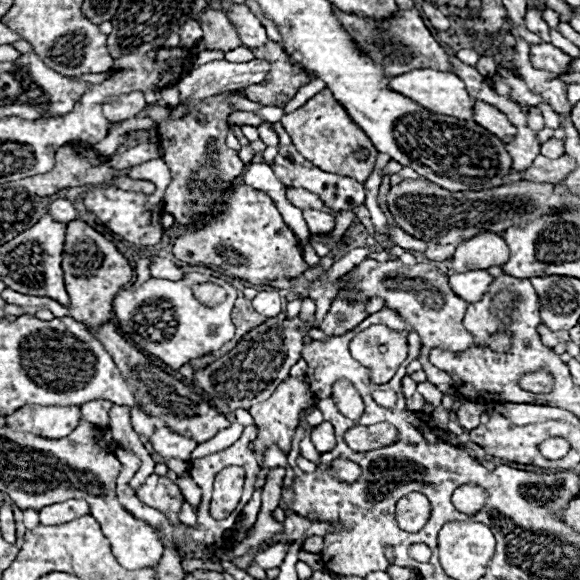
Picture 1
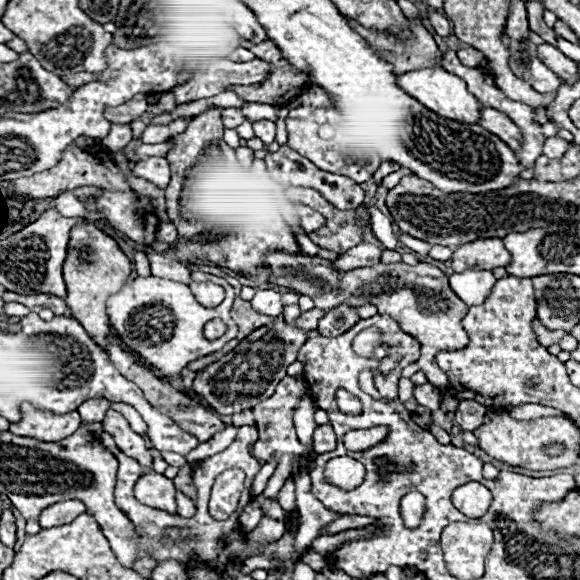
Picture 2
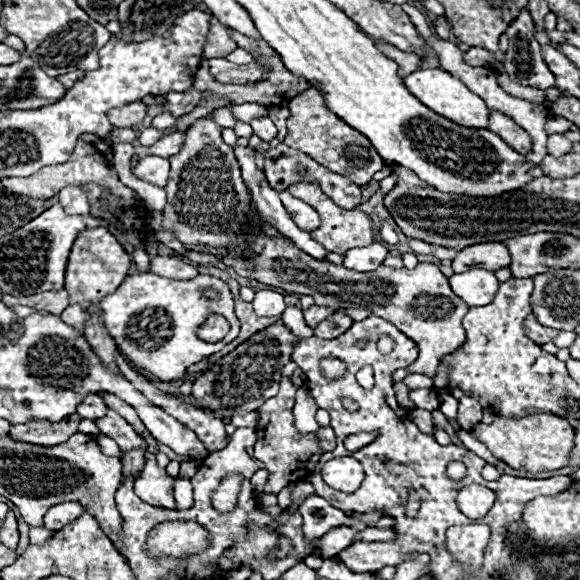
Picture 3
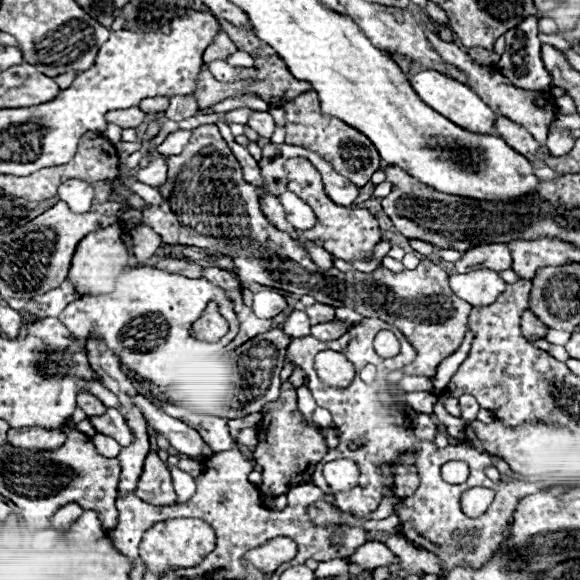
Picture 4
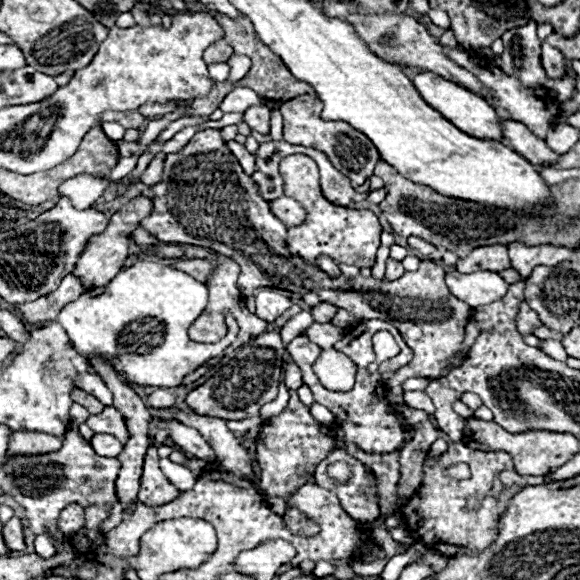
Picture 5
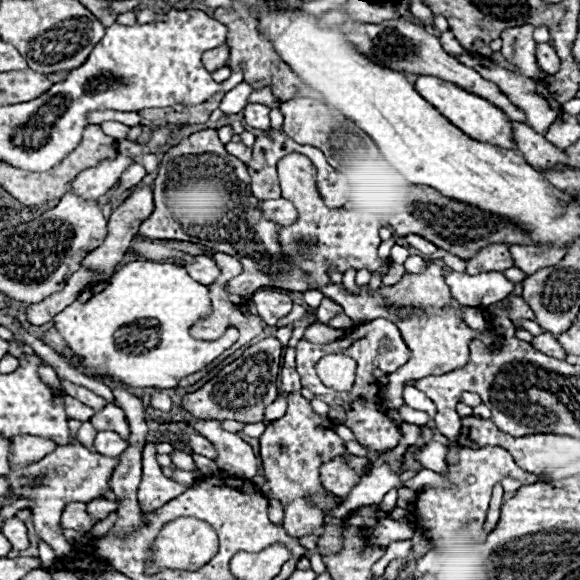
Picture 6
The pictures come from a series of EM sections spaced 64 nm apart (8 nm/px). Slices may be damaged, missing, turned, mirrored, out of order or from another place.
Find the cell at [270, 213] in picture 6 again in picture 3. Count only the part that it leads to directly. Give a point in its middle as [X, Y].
[302, 213]

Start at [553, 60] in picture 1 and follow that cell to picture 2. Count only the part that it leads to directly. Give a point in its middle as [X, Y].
[549, 54]

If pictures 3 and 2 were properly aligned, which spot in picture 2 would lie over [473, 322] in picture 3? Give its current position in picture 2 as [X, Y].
[473, 322]

